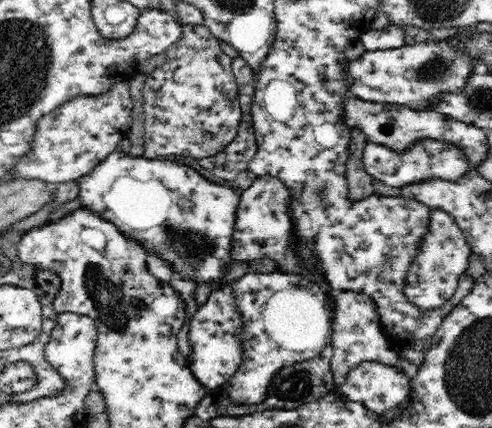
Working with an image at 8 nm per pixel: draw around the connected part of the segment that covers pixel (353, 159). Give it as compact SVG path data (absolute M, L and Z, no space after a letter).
M351 128L351 140L346 162L346 180L348 185L348 199L362 201L370 198L375 192L373 176L363 167L363 150L369 142L366 135L358 128Z

